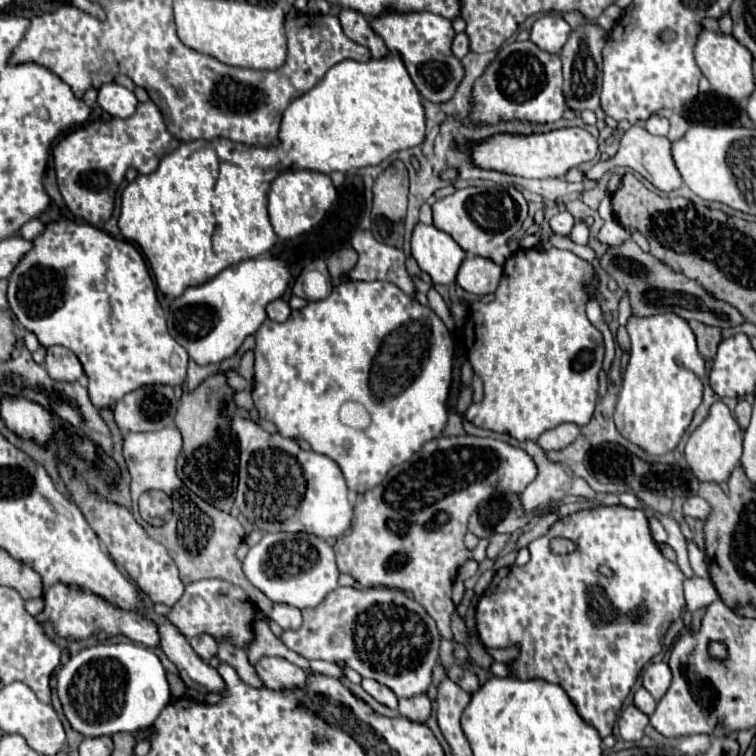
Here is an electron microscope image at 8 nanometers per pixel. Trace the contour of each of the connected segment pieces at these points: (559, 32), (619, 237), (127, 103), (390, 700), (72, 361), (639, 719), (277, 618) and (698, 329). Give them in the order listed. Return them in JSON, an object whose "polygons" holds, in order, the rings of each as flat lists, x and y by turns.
{"polygons":[[[549,14,535,20,531,28,531,42,535,42,545,52,559,54,563,42,567,42,567,34,571,34,571,26,563,20,563,16]],[[607,220,607,222,603,224,603,228,601,228,601,232,599,232,597,238,599,238,603,244,607,244,607,246,617,246,619,242,625,242,629,236,631,236,631,234,629,234,619,222]],[[103,84,99,88,99,98,97,98,99,106,109,112,111,116,117,116,117,118,129,118,131,114,135,114,135,108,137,108,137,98,131,90,127,90,125,86,119,86,119,84]],[[363,678,363,680,361,680,361,686,363,686,363,690,367,690,377,702,381,702,381,704,397,710,397,696,395,696,387,686,383,686,383,684,379,684,379,682,371,680,371,678]],[[63,346,47,348,45,368,47,368,47,374,59,382,75,382,83,376,81,362,77,360,77,356,71,350,67,350]],[[627,706,621,712,619,718,619,732,621,738,627,742,639,742,643,738,643,730,649,724,649,716,643,714,641,710,637,710,635,706]],[[275,604,273,612,269,614,269,620,277,622,283,630,297,630,303,624,301,610,295,610,293,606,287,604]],[[691,324,691,330,693,334,697,336,697,346,699,346,699,354,705,358,705,360,713,360,715,356,715,348,717,348,717,342,721,342,721,328,715,328,715,326,707,326,707,324]]]}

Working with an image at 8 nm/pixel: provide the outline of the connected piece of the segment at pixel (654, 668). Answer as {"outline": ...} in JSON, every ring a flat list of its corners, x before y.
{"outline":[[651,662,643,670,643,686,649,690,649,694,655,700,663,698,669,684,671,684,671,670,669,670,667,662]]}

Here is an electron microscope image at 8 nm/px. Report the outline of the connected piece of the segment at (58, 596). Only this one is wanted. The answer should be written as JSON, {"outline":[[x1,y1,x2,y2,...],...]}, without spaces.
{"outline":[[55,584,47,590,45,610,37,616,37,620,39,622,49,620,55,626,57,634,63,636,63,638,69,638,69,640,85,640,91,634,103,630,109,636,123,634,129,640,133,640,137,644,143,644,147,648,159,648,159,638,161,638,159,630,157,630,157,624,153,620,143,618,141,614,129,614,127,610,119,610,117,606,99,598,97,594,81,590,77,586,67,586,67,584]]}

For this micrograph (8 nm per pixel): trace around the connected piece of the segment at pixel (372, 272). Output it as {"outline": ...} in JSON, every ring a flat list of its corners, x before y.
{"outline":[[357,230,351,238,351,246,359,254,359,262,349,272,351,280,395,282,407,296,415,296,417,288,405,270,403,250,377,242,369,230]]}

